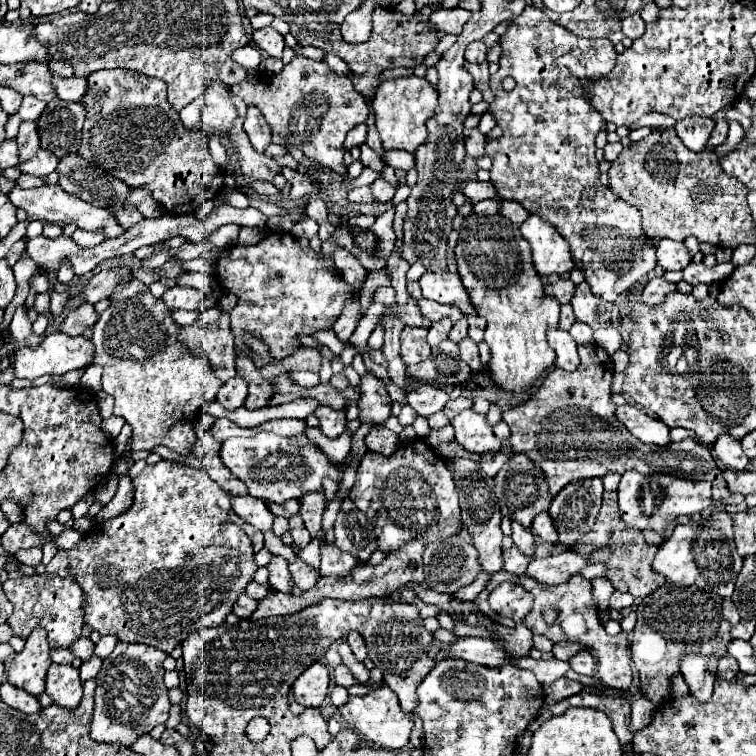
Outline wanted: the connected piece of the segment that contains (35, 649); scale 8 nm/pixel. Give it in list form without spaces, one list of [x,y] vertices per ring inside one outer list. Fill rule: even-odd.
[[[44,628],[32,630],[22,652],[16,654],[8,668],[8,684],[40,696],[46,686],[46,672],[50,668],[50,646]]]

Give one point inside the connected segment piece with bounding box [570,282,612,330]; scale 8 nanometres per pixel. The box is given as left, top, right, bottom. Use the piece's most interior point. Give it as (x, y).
(590, 309)

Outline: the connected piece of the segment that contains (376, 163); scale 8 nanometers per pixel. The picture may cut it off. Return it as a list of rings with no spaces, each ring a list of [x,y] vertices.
[[[362,144],[360,146],[360,158],[362,158],[362,164],[366,166],[366,168],[372,168],[372,170],[376,170],[376,172],[382,172],[382,160],[380,160],[380,156],[368,146],[368,144]]]

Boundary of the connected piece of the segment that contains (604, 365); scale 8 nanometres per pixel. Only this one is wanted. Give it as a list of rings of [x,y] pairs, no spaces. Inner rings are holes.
[[[594,342],[578,346],[578,352],[582,360],[578,370],[564,372],[560,368],[550,368],[544,384],[530,396],[530,400],[504,412],[504,422],[512,430],[512,450],[524,452],[544,470],[552,496],[576,480],[602,478],[608,472],[624,474],[626,470],[638,470],[642,474],[662,472],[678,478],[710,480],[714,482],[714,500],[722,500],[726,504],[742,502],[740,494],[734,502],[734,494],[728,490],[710,450],[694,438],[670,442],[668,446],[642,444],[634,438],[614,416],[616,404],[610,398],[614,368],[608,352]]]

